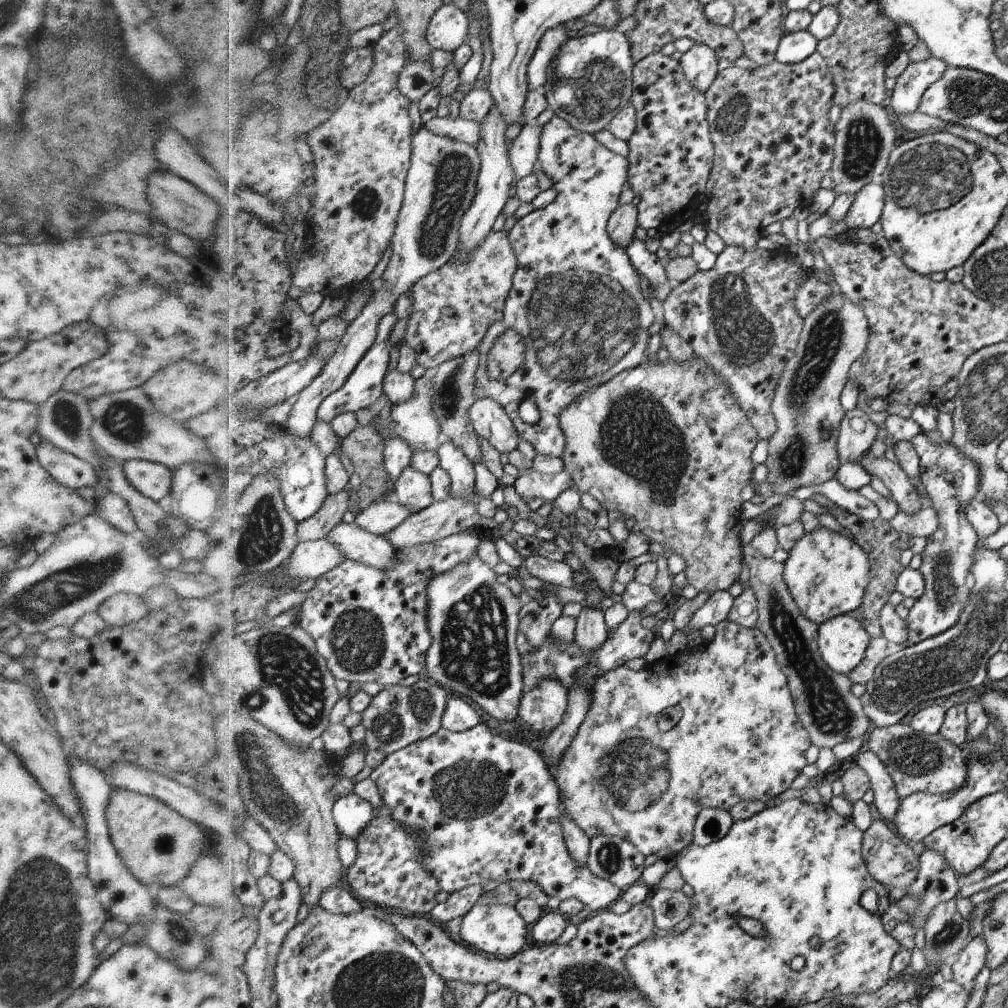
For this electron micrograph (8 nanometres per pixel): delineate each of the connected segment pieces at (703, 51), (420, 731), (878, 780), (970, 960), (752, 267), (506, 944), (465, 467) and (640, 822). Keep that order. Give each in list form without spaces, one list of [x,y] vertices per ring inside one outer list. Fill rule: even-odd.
[[[695,44],[681,57],[683,70],[687,73],[688,82],[705,94],[712,86],[718,71],[716,52],[705,44]]]
[[[426,675],[411,686],[387,687],[374,697],[374,702],[363,714],[362,721],[368,728],[368,748],[382,750],[387,758],[411,744],[434,736],[443,727],[444,714],[450,701],[447,688]]]
[[[862,749],[855,757],[860,768],[868,775],[871,788],[874,791],[874,806],[876,806],[882,820],[889,820],[892,823],[901,798],[898,796],[894,781],[883,762],[876,756],[876,753]]]
[[[973,937],[951,966],[954,982],[960,983],[960,986],[965,986],[967,989],[972,988],[974,979],[985,966],[986,952],[987,948],[982,937]]]
[[[726,246],[710,270],[694,273],[688,280],[679,283],[670,291],[668,298],[658,307],[659,318],[670,330],[680,334],[695,352],[695,356],[722,375],[736,402],[746,412],[749,422],[760,434],[760,440],[769,440],[776,433],[778,423],[771,409],[775,398],[776,386],[799,344],[803,330],[803,318],[796,312],[795,299],[799,287],[804,282],[800,274],[802,268],[792,262],[792,292],[790,292],[790,258],[786,249],[772,252],[769,250]]]
[[[476,903],[464,917],[462,932],[458,938],[477,952],[496,958],[510,958],[530,943],[530,927],[515,905]]]
[[[445,438],[445,443],[440,448],[441,466],[444,467],[453,478],[454,498],[472,498],[475,493],[476,472],[474,463],[463,448],[456,446],[452,440]]]
[[[728,619],[717,624],[715,628],[714,638],[703,642],[694,650],[667,656],[640,671],[634,671],[624,664],[619,664],[610,668],[608,674],[602,674],[600,678],[596,678],[594,688],[592,688],[590,712],[580,725],[576,738],[570,742],[568,750],[564,752],[564,758],[550,769],[559,785],[566,816],[578,824],[578,828],[584,831],[589,839],[599,835],[614,835],[634,844],[639,848],[640,854],[644,854],[645,857],[654,854],[659,859],[675,858],[680,850],[684,850],[693,843],[695,820],[702,808],[714,807],[728,811],[742,800],[748,802],[758,800],[767,804],[770,799],[780,796],[782,792],[791,788],[800,770],[806,766],[804,752],[810,746],[810,738],[808,738],[807,729],[802,728],[800,724],[801,719],[795,709],[795,699],[791,694],[790,683],[775,657],[771,641],[756,626],[746,627]]]

